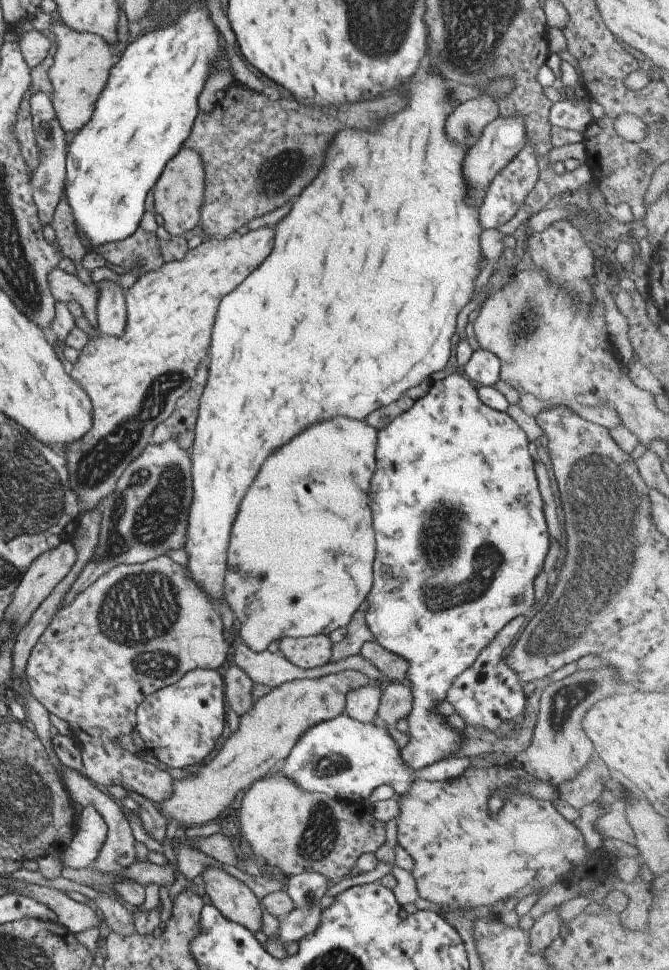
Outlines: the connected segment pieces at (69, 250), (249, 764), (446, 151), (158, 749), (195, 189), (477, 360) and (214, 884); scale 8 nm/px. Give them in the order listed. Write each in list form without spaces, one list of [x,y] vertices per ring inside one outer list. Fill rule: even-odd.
[[[66,184],[62,188],[62,200],[56,206],[50,225],[55,231],[56,245],[60,252],[63,252],[65,257],[69,257],[75,263],[77,277],[85,284],[90,284],[92,282],[91,273],[81,265],[81,260],[88,251],[76,234],[72,208],[68,204],[68,198],[66,198]]]
[[[344,670],[335,674],[329,674],[316,679],[296,679],[273,688],[262,696],[260,700],[255,701],[254,708],[250,712],[246,712],[246,716],[239,718],[240,726],[234,734],[230,734],[230,738],[226,740],[224,747],[211,762],[206,766],[199,767],[198,772],[193,776],[188,776],[184,780],[174,780],[172,784],[172,796],[168,800],[164,800],[162,804],[156,806],[160,810],[160,814],[166,818],[167,822],[174,820],[181,825],[181,831],[187,827],[200,827],[200,824],[206,824],[210,820],[216,820],[238,796],[238,792],[246,791],[253,782],[260,778],[265,778],[274,770],[279,769],[280,765],[290,756],[292,748],[296,746],[296,742],[300,740],[300,736],[312,726],[332,720],[344,713],[346,706],[346,695],[351,690],[364,687],[366,684],[372,683],[367,675],[356,670]]]
[[[430,70],[428,72],[428,78],[424,82],[410,82],[408,84],[408,90],[406,90],[406,96],[408,96],[408,104],[404,106],[404,110],[396,112],[396,114],[390,114],[386,116],[386,120],[382,120],[382,124],[376,128],[376,130],[352,130],[352,128],[342,128],[330,142],[328,146],[328,152],[324,156],[324,168],[318,172],[318,176],[312,180],[312,184],[308,188],[302,190],[302,194],[298,196],[298,200],[294,202],[292,210],[286,214],[286,218],[282,218],[276,226],[276,232],[274,232],[274,248],[272,248],[272,254],[262,262],[262,268],[256,268],[252,274],[243,280],[238,288],[235,288],[230,294],[227,294],[220,302],[217,310],[217,314],[214,320],[214,326],[212,328],[212,338],[209,346],[208,356],[208,380],[206,381],[203,393],[200,399],[200,414],[198,414],[198,420],[196,421],[195,435],[192,446],[190,448],[191,459],[191,476],[192,484],[194,484],[194,496],[192,496],[192,506],[190,506],[188,514],[188,528],[186,528],[186,542],[184,542],[184,549],[188,555],[188,563],[184,568],[188,572],[188,576],[198,584],[198,588],[204,592],[204,594],[212,601],[218,600],[218,602],[226,602],[224,600],[224,581],[226,578],[226,566],[228,566],[226,558],[226,550],[228,550],[228,538],[230,538],[230,526],[234,522],[234,516],[236,516],[236,510],[238,510],[238,504],[246,492],[246,488],[252,484],[260,464],[270,456],[270,452],[274,452],[274,448],[280,448],[282,444],[286,444],[286,440],[294,438],[298,434],[298,430],[304,430],[308,428],[310,424],[318,422],[318,420],[326,420],[330,416],[350,416],[354,420],[364,420],[374,408],[382,408],[382,406],[388,406],[390,402],[398,400],[408,388],[412,386],[418,386],[422,380],[427,382],[431,378],[432,374],[440,372],[448,364],[448,358],[452,356],[452,336],[456,333],[456,322],[458,314],[472,298],[472,292],[474,292],[474,284],[476,284],[476,278],[480,274],[480,262],[482,262],[482,248],[480,248],[480,234],[482,234],[482,226],[480,226],[479,208],[476,206],[470,206],[468,204],[468,198],[470,198],[470,188],[464,180],[464,174],[462,174],[462,168],[464,168],[464,158],[467,155],[466,150],[462,144],[450,140],[444,132],[444,124],[446,124],[446,118],[454,112],[456,108],[456,100],[452,96],[451,88],[453,85],[444,86],[444,78],[440,72],[436,70]]]
[[[223,668],[194,669],[187,672],[178,682],[161,688],[146,696],[136,709],[136,728],[144,746],[152,752],[155,761],[164,762],[170,768],[186,768],[200,764],[216,746],[227,720],[228,706],[225,700]]]
[[[182,147],[180,152],[166,164],[160,178],[152,190],[154,196],[155,213],[162,216],[163,226],[172,236],[181,236],[192,230],[200,223],[200,210],[204,202],[204,162],[200,154],[194,149]]]
[[[479,349],[472,353],[462,370],[464,376],[478,382],[479,386],[494,386],[499,380],[500,367],[501,362],[496,354]]]
[[[206,866],[203,876],[205,890],[226,920],[231,920],[252,934],[262,931],[263,910],[254,892],[216,866]]]

